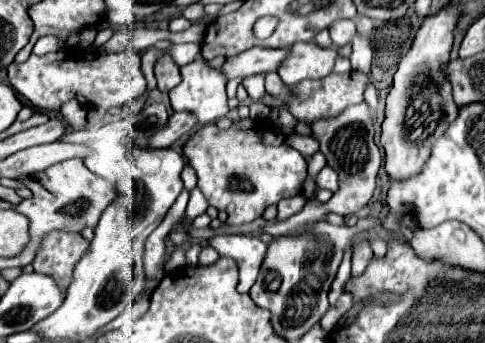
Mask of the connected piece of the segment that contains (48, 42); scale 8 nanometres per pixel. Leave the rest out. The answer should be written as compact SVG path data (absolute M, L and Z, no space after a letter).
M46 35L46 37L40 37L40 39L36 41L36 45L34 45L32 53L36 53L36 55L44 55L44 53L56 51L56 49L60 49L60 47L62 47L62 45L60 45L60 41L58 41L56 37Z

